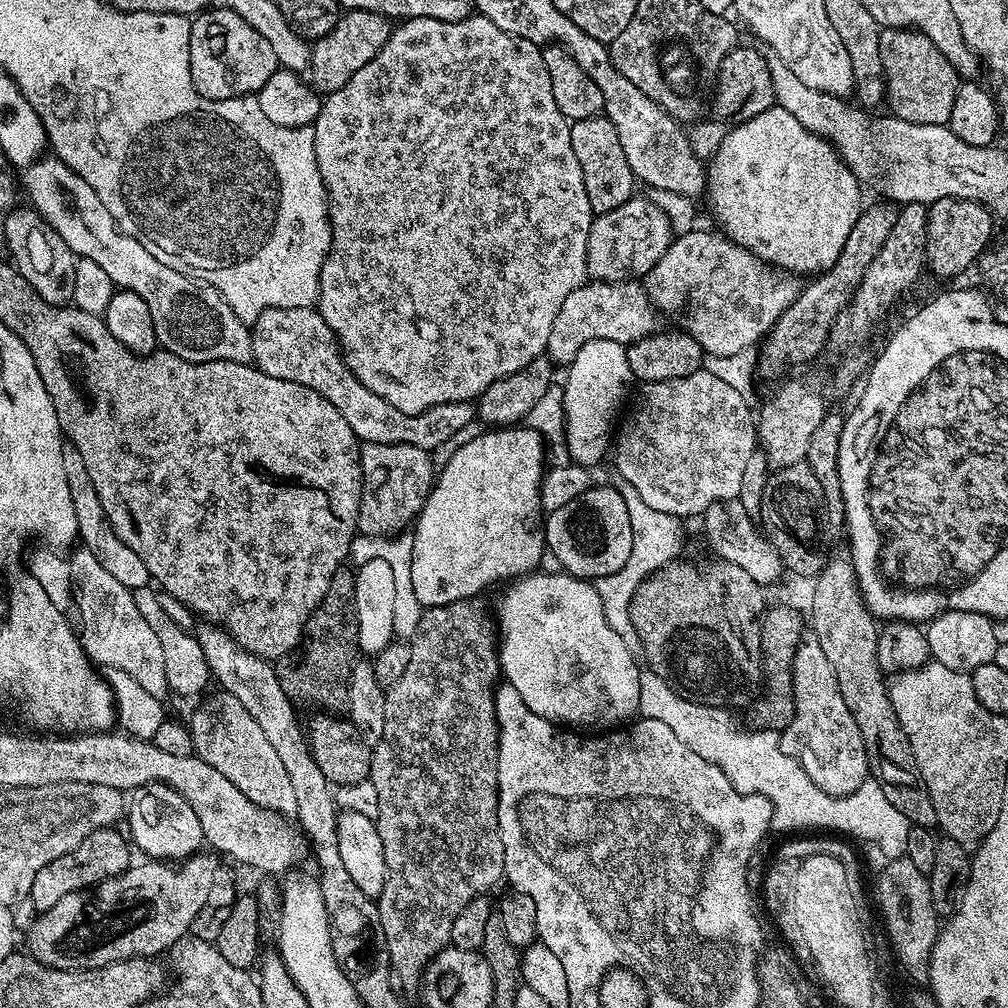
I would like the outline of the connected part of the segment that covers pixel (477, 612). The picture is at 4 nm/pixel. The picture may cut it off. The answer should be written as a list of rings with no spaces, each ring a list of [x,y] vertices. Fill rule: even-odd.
[[[473,598],[471,600],[459,600],[458,602],[450,602],[446,606],[438,606],[437,608],[425,608],[421,611],[420,621],[416,627],[416,635],[411,637],[410,640],[410,662],[406,668],[406,672],[402,675],[402,678],[398,679],[396,685],[392,688],[387,689],[384,701],[386,702],[386,726],[382,730],[382,738],[372,748],[372,775],[371,780],[374,782],[374,787],[378,793],[378,814],[374,817],[375,824],[377,826],[377,832],[380,838],[382,838],[382,849],[385,851],[385,870],[384,875],[385,885],[382,886],[382,892],[376,900],[376,909],[380,915],[380,921],[382,922],[382,934],[386,938],[386,950],[388,951],[388,963],[392,965],[392,970],[395,979],[405,984],[406,987],[412,988],[421,983],[424,969],[427,968],[429,962],[434,959],[440,951],[444,948],[449,947],[452,942],[452,927],[454,926],[454,918],[458,918],[458,914],[462,914],[462,909],[466,907],[474,898],[491,893],[491,888],[495,886],[499,880],[505,879],[504,874],[504,843],[500,837],[500,831],[498,830],[498,794],[496,793],[496,787],[498,786],[498,738],[500,732],[496,728],[496,702],[494,699],[494,685],[497,683],[498,677],[501,675],[500,670],[500,658],[498,655],[498,636],[494,631],[493,621],[490,619],[490,612],[484,609],[483,599]]]

